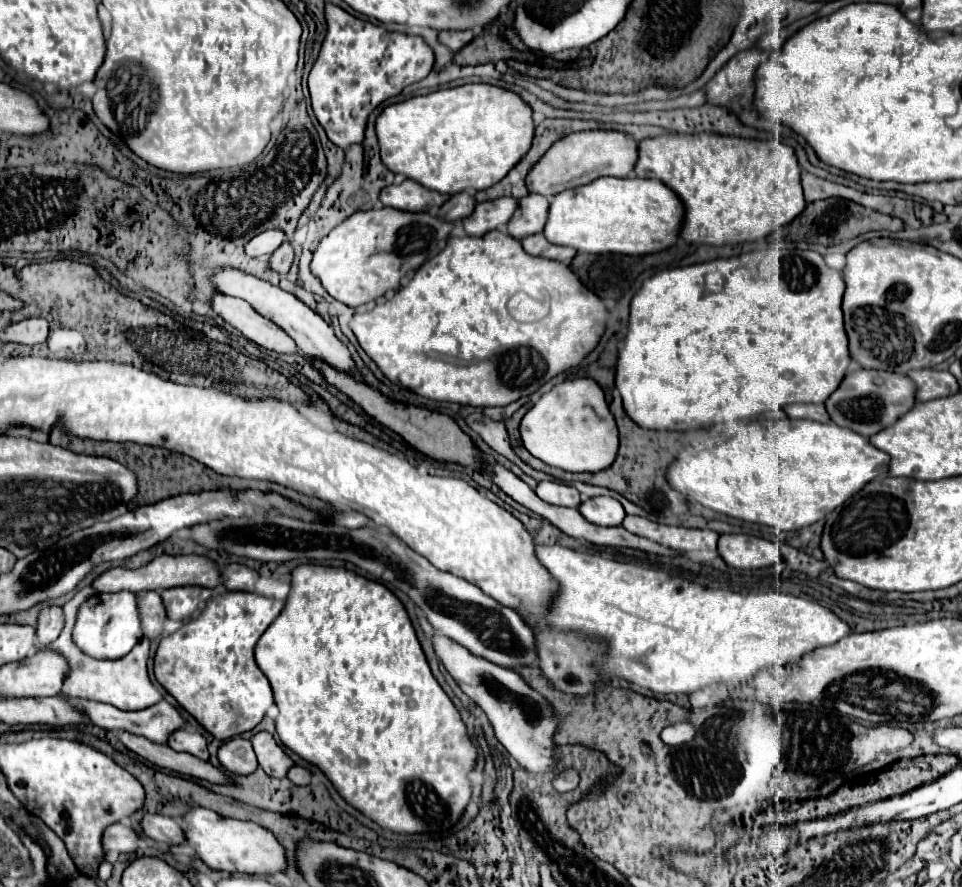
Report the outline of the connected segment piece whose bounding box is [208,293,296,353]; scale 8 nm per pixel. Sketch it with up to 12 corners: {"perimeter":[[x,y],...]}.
{"perimeter":[[214,293],[212,313],[248,341],[296,353],[290,339],[246,301]]}

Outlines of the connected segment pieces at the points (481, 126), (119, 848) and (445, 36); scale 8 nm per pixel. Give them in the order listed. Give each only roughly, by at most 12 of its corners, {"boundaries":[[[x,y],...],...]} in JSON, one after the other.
{"boundaries":[[[460,85],[376,117],[382,163],[444,195],[530,149],[516,93]],[[112,823],[102,833],[104,853],[132,853],[136,831]],[[440,31],[438,41],[450,51],[472,41],[472,31]]]}

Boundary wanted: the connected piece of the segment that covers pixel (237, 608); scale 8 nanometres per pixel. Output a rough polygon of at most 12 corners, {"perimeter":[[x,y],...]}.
{"perimeter":[[226,591],[160,641],[156,679],[222,741],[274,705],[254,645],[280,599]]}

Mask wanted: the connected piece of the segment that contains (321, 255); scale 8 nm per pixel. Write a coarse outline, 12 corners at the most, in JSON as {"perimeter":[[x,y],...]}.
{"perimeter":[[358,211],[312,253],[330,297],[358,307],[446,247],[452,223]]}

